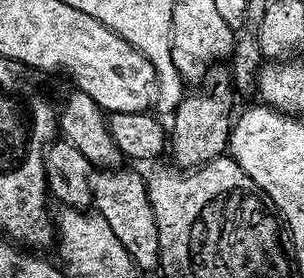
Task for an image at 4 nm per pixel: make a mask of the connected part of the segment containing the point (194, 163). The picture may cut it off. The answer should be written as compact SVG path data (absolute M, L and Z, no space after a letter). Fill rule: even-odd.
M224 81L221 87L213 91L196 91L185 94L176 106L170 122L170 155L181 168L191 169L209 163L211 159L221 158L228 151L230 120L233 118L232 99L234 100L231 82Z

